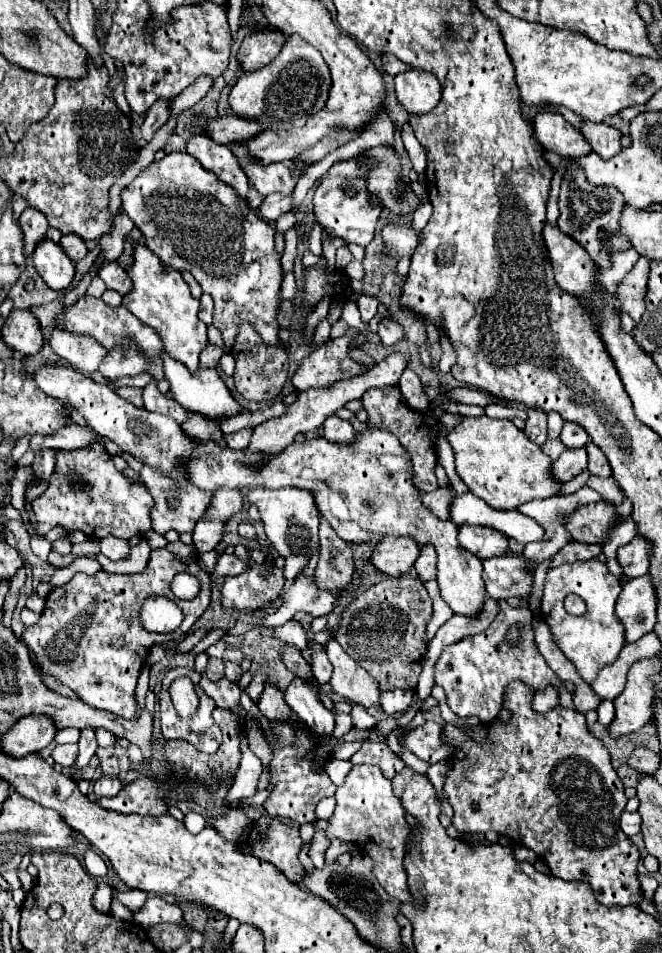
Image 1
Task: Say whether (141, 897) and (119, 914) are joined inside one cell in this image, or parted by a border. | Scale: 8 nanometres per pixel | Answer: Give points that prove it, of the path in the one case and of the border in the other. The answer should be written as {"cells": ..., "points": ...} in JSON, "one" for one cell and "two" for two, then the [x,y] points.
{"cells":"two","points":[[115,895],[117,899],[120,900],[120,902],[122,902],[122,904],[124,904],[126,908],[129,908],[133,913]]}

